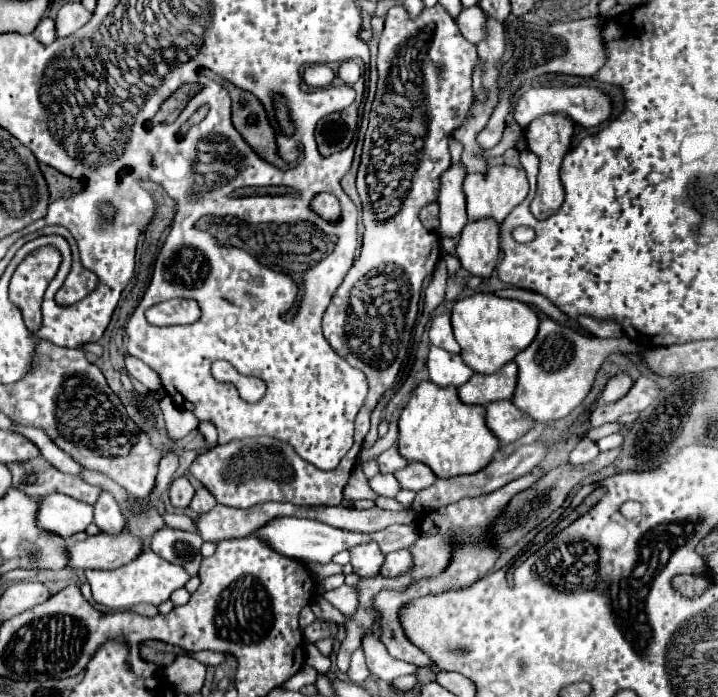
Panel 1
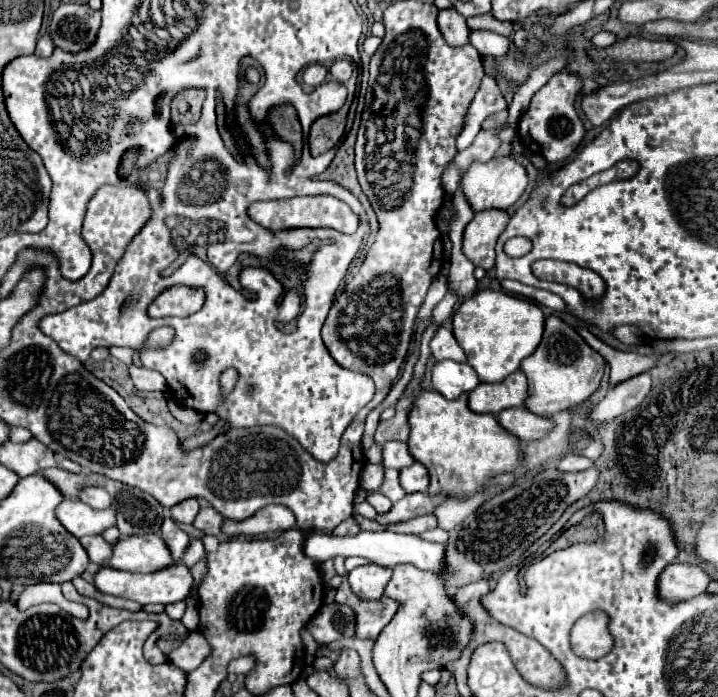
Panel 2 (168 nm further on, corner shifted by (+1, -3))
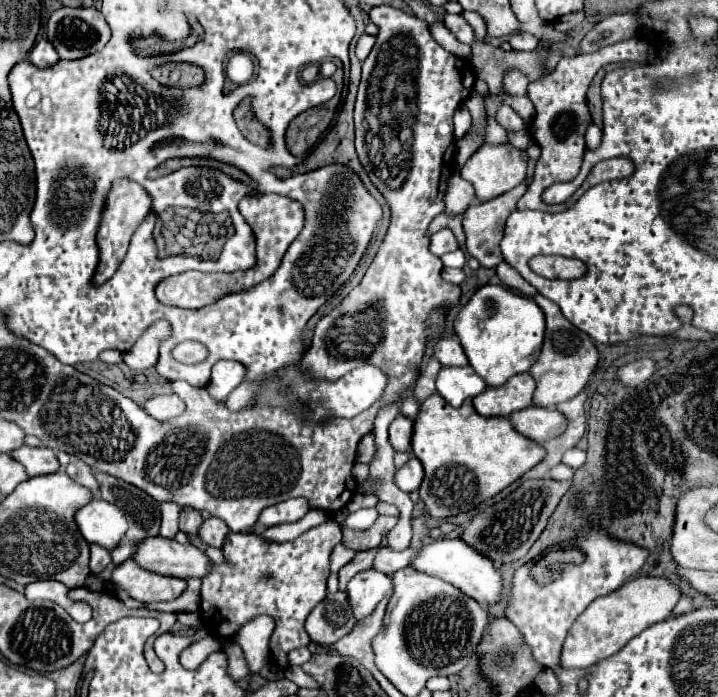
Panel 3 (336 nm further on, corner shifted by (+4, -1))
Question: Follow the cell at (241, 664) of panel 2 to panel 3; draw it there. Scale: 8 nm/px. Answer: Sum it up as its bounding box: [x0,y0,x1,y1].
[235,616,273,674]

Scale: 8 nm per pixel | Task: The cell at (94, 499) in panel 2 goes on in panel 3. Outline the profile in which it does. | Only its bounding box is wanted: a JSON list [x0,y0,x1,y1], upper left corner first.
[65,460,99,494]

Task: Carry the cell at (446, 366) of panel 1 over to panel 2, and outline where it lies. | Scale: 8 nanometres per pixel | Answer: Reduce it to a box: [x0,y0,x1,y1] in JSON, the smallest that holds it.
[432,360,478,400]

